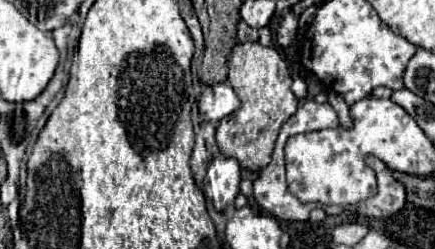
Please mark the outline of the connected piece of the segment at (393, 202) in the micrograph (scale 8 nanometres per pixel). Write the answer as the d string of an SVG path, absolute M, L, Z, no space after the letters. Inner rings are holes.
M368 157L368 165L378 175L378 195L362 201L356 205L356 213L368 217L368 219L384 219L400 211L406 203L406 189L404 185L390 175L386 165L376 159Z

